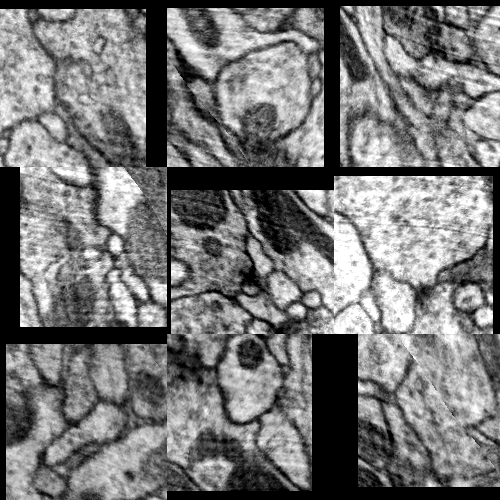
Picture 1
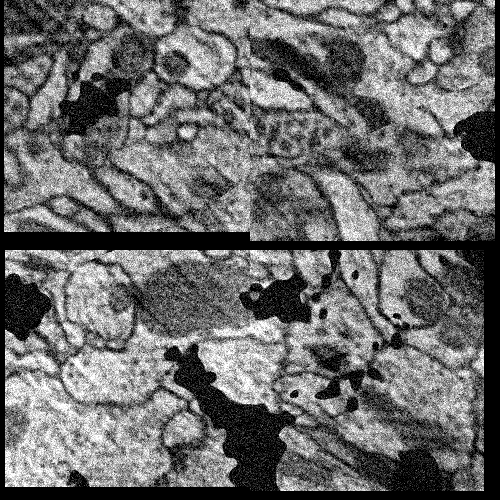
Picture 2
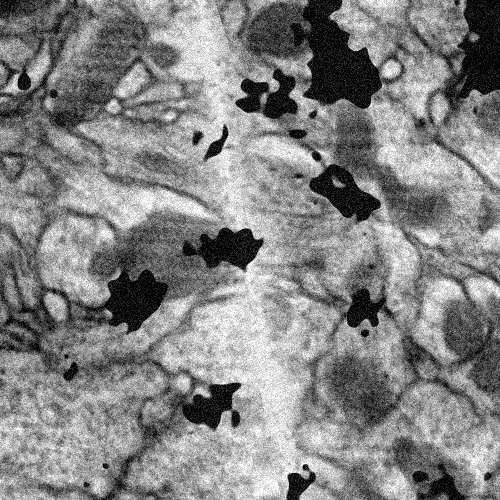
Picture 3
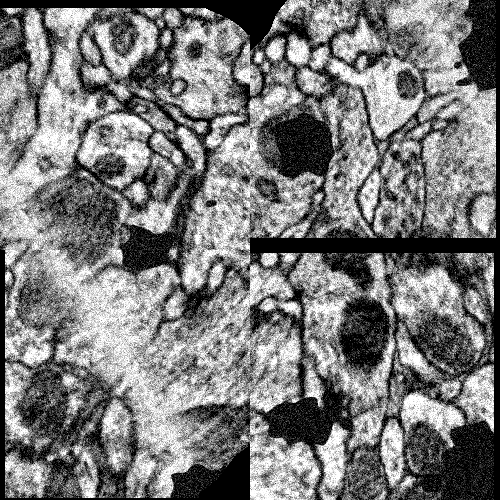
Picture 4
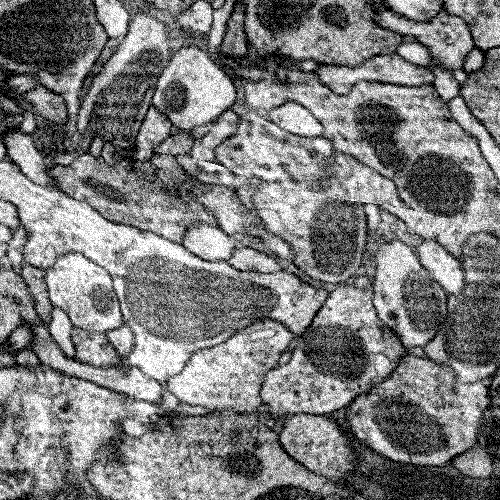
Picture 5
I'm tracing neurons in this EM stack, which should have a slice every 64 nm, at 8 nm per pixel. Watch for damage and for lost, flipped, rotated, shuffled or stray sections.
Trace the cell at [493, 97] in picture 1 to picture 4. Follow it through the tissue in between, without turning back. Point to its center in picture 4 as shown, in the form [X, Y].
[435, 438]

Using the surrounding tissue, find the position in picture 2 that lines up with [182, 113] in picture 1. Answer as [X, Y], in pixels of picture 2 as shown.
[91, 183]

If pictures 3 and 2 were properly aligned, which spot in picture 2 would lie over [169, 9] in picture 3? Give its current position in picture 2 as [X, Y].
[169, 15]

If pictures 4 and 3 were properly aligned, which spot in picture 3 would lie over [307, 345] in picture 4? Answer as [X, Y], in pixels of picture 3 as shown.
[468, 169]

